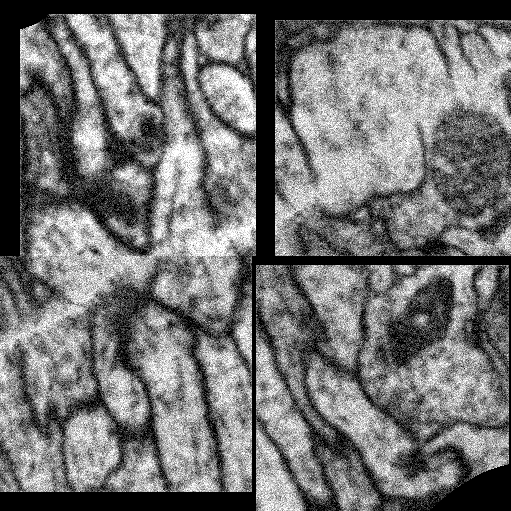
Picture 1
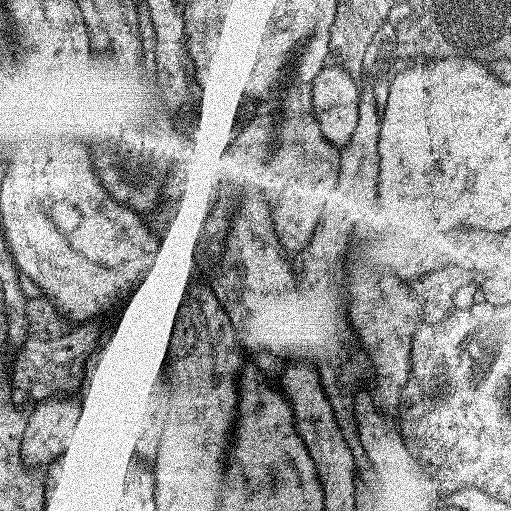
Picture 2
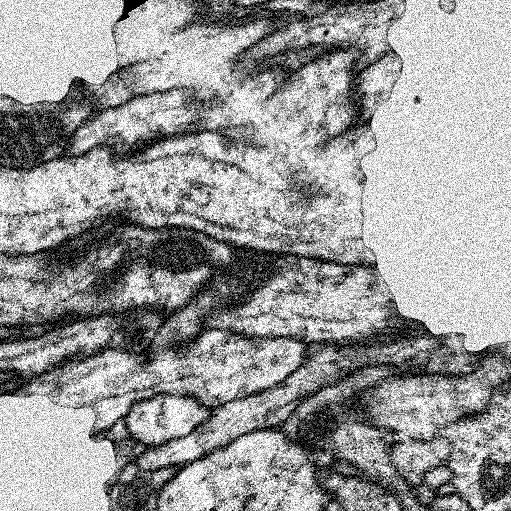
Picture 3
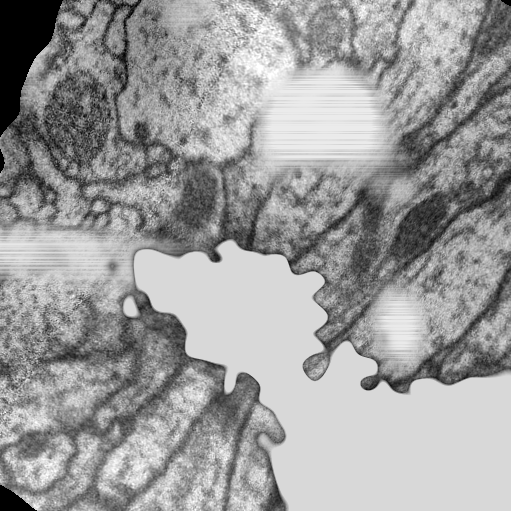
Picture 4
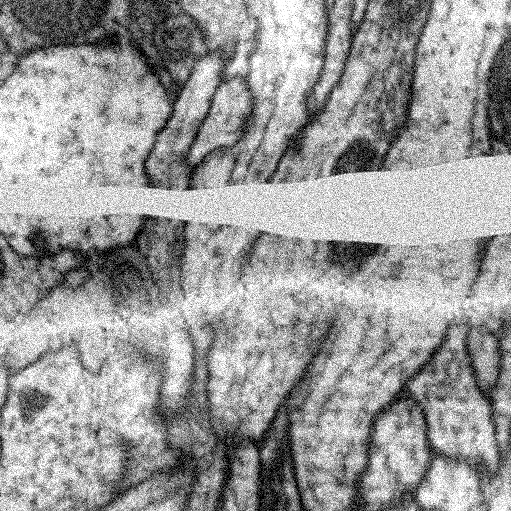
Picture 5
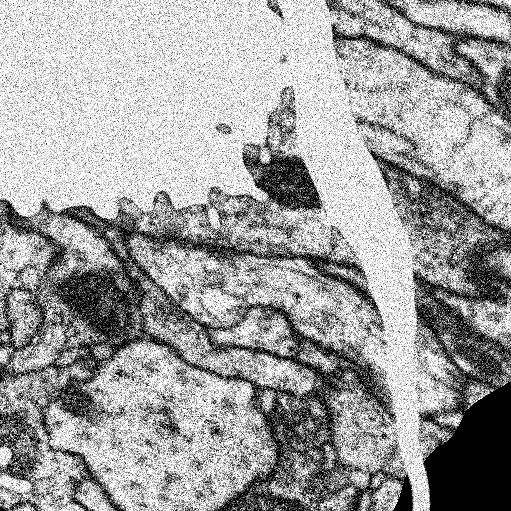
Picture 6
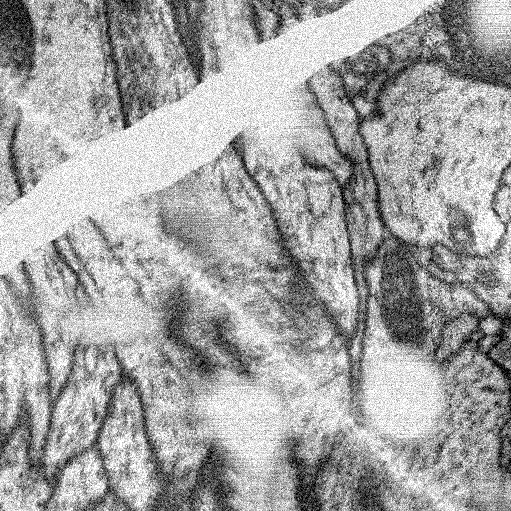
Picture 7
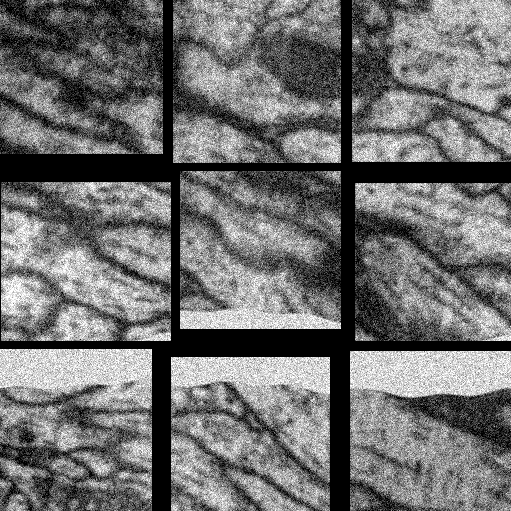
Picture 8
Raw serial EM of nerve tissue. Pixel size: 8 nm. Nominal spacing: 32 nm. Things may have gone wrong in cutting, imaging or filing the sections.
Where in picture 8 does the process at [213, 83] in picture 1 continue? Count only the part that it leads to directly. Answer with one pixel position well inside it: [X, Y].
[463, 150]

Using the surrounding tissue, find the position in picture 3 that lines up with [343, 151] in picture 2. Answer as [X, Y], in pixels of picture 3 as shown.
[210, 411]

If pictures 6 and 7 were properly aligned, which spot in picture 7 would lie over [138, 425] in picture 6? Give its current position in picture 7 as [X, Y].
[444, 186]

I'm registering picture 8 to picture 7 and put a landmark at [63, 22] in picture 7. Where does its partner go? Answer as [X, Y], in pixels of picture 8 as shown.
[482, 489]

